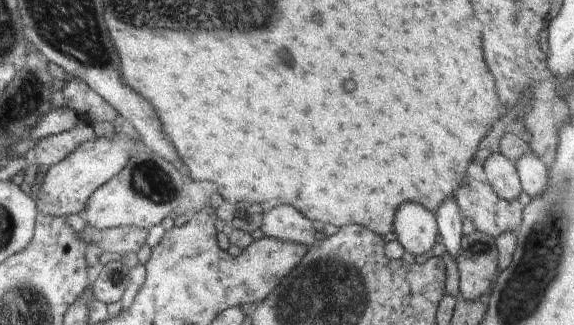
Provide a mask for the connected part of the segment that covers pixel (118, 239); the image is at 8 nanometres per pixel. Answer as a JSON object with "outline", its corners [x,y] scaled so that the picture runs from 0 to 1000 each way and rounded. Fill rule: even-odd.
{"outline":[[[150,689],[146,714],[134,717],[152,751],[166,748],[178,763],[178,775],[200,775],[220,785],[240,775],[253,754],[253,729],[260,708],[237,695],[200,698],[192,705],[164,705]]]}

